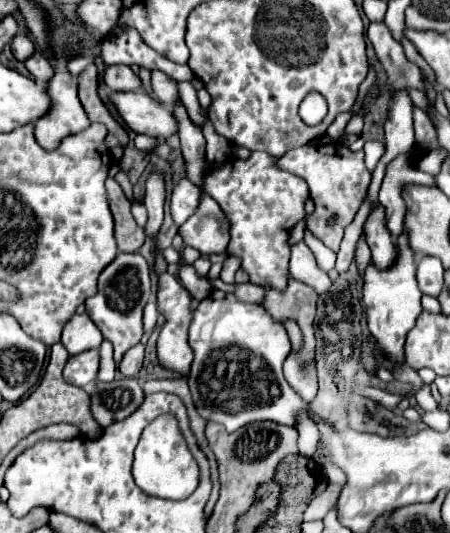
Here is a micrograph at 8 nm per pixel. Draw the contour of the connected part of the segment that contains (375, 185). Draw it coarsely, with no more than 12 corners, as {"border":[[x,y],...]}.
{"border":[[397,92],[385,122],[385,154],[367,192],[377,202],[385,168],[413,144],[413,102]]}

